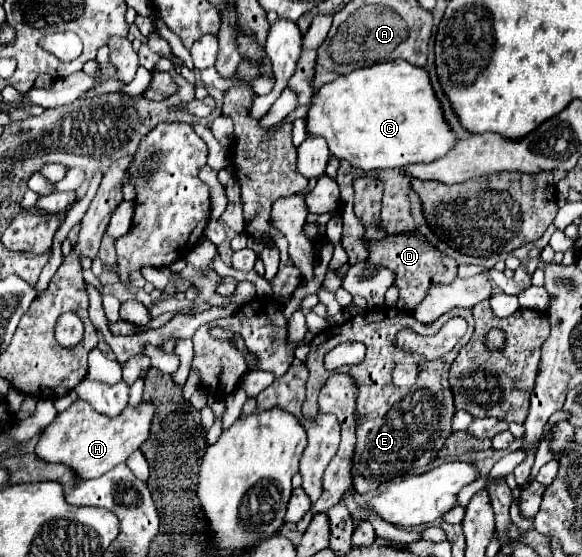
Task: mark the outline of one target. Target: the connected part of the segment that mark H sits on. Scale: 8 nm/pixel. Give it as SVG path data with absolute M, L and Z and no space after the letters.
M76 400L66 412L58 414L42 432L36 444L36 456L44 462L60 462L74 468L78 482L88 478L98 478L112 470L116 464L126 462L126 458L140 448L140 444L148 438L150 422L154 406L142 402L136 410L126 406L126 410L116 416L108 418L92 410L92 406L84 400Z

